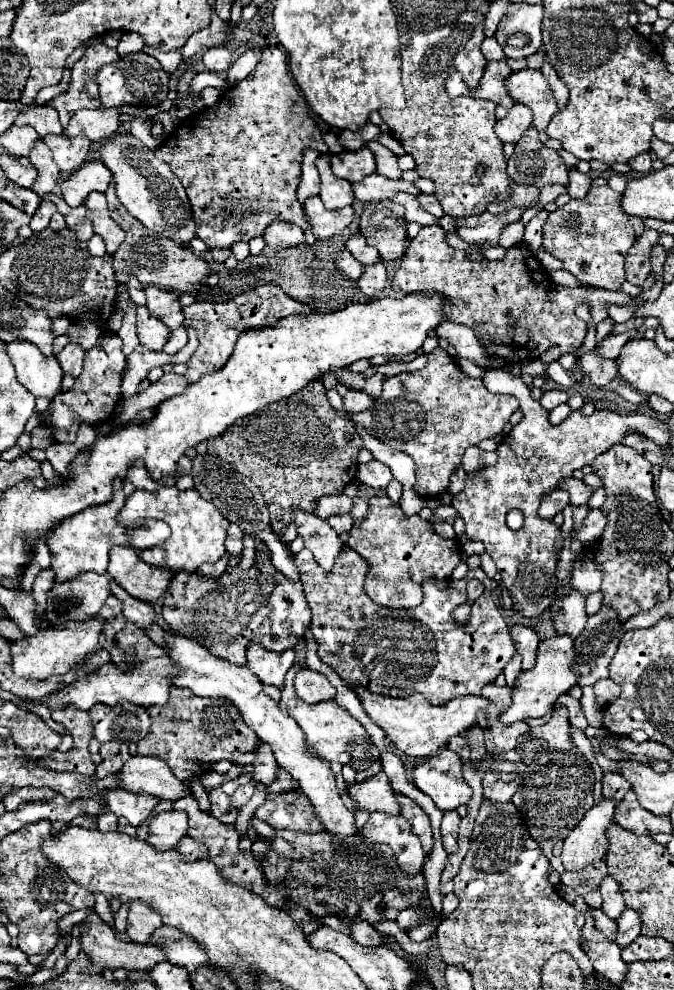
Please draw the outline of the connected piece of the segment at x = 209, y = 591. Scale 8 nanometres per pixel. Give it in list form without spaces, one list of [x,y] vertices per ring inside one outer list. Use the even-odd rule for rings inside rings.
[[[264,543],[258,545],[256,563],[250,569],[228,567],[216,581],[194,573],[176,573],[164,595],[162,615],[174,633],[200,641],[212,655],[234,665],[246,665],[248,641],[260,641],[270,651],[294,649],[310,629],[310,609],[300,581],[288,579],[272,561]]]

